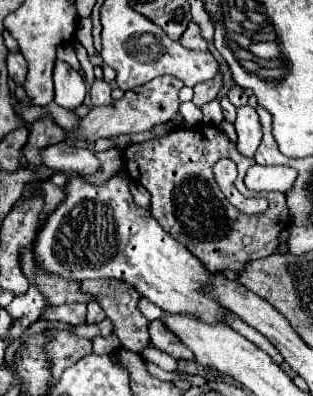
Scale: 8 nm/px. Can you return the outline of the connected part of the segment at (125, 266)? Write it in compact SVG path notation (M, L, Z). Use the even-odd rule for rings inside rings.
M82 175L68 177L64 187L64 201L48 213L42 223L36 241L34 241L34 261L36 267L44 273L64 277L68 281L84 281L84 279L118 279L132 285L142 297L156 303L160 309L170 313L190 313L206 323L222 321L222 305L218 305L208 295L200 293L200 287L208 285L208 269L174 237L170 237L162 225L152 217L148 209L142 209L134 203L134 197L128 189L128 175L112 175L102 185L88 183Z

